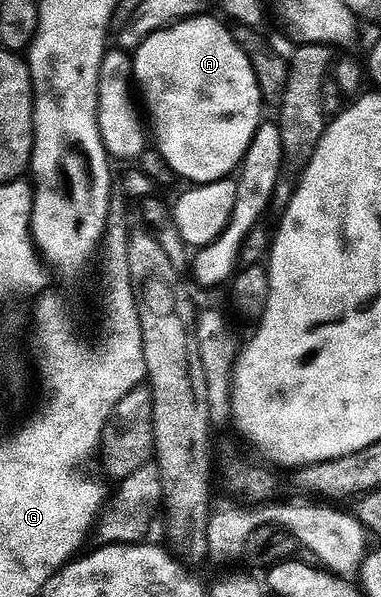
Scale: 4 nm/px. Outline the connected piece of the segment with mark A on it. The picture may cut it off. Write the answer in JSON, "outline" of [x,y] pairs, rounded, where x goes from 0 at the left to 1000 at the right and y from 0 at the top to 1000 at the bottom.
{"outline":[[[509,27],[412,50],[349,89],[349,136],[391,198],[404,248],[409,243],[430,273],[465,295],[501,303],[491,307],[504,312],[604,298],[630,281],[696,196],[696,171],[675,146],[675,126],[664,126],[664,112],[643,85],[633,85],[614,54],[538,27]]]}

